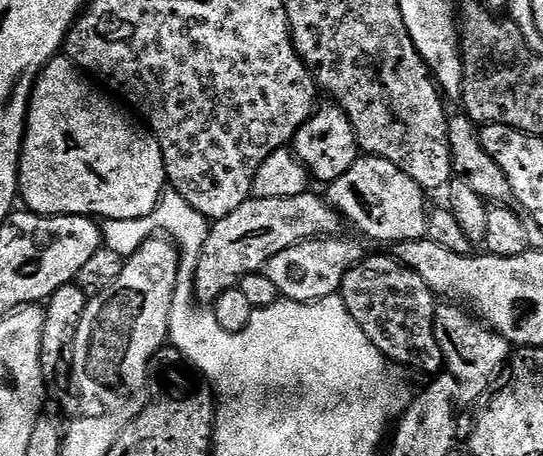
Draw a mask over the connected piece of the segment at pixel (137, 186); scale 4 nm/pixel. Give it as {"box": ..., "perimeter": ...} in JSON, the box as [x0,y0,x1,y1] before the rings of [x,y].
{"box":[19,56,168,220],"perimeter":[[[67,56],[52,58],[40,69],[40,74],[36,77],[36,82],[32,86],[32,97],[28,100],[28,120],[24,123],[24,142],[20,146],[19,197],[22,199],[23,205],[31,210],[33,214],[83,214],[97,220],[105,218],[138,220],[142,216],[150,216],[150,212],[154,212],[154,208],[158,204],[160,195],[164,193],[168,180],[160,145],[156,143],[156,137],[154,137],[151,130],[141,125],[135,117],[132,117],[133,119],[127,118],[115,106],[117,103],[107,93],[104,93],[105,95],[99,94],[92,87],[91,81],[93,82],[93,79],[85,71],[81,70],[76,63],[70,61]]]}

